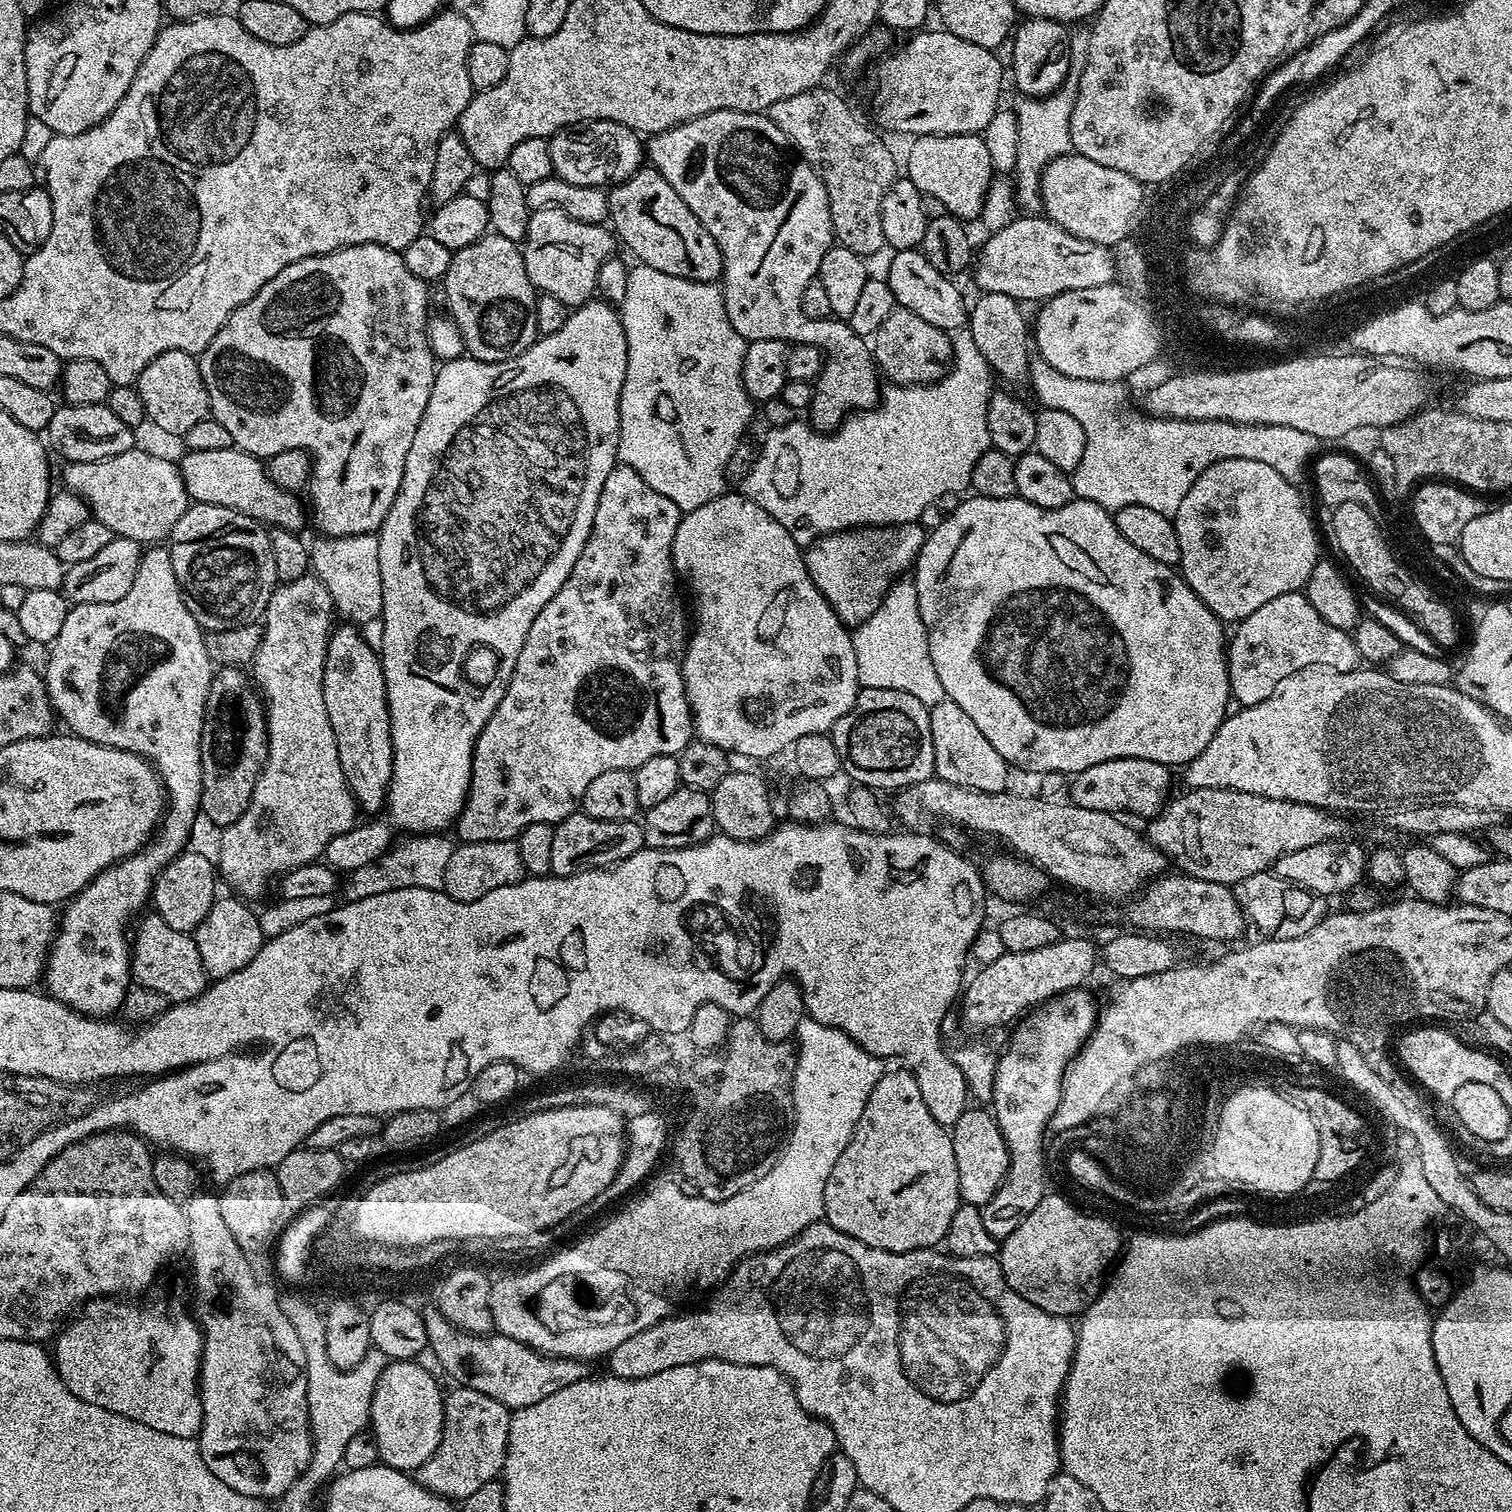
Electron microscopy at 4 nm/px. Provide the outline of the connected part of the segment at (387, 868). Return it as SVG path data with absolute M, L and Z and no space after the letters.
M414 834L411 835L408 840L402 843L400 846L394 846L390 848L387 852L384 853L383 856L380 856L374 862L366 862L366 866L358 866L358 870L354 870L353 872L347 873L343 877L342 880L342 892L344 888L344 897L343 899L347 902L358 902L362 898L374 898L374 894L386 894L390 890L406 890L407 888L421 888L422 890L434 890L435 892L441 891L444 887L444 879L446 878L446 865L450 863L450 854L452 853L452 849L454 847L453 841L448 841L449 837L444 834Z

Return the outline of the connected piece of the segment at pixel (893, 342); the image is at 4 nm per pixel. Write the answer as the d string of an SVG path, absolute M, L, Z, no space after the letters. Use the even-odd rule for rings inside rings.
M897 307L890 317L882 322L872 337L873 359L877 369L889 383L898 385L932 384L951 369L953 346L949 333L940 327L931 326L918 314Z

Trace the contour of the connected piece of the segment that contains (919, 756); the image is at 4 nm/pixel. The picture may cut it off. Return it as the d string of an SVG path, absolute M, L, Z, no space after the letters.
M861 688L854 706L830 729L843 772L873 790L899 790L933 779L936 767L928 709L914 694L902 690Z

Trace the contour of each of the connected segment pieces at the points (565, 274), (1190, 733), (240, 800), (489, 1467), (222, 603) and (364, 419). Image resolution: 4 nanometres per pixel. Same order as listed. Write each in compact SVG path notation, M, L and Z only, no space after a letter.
M538 210L528 217L528 229L522 241L526 274L530 274L530 282L537 293L558 298L558 302L568 305L569 309L579 308L597 295L596 279L598 272L607 260L613 259L612 252L618 248L618 240L604 224L587 224L570 218L562 210Z
M972 494L969 497L933 532L925 535L914 565L918 610L926 626L930 658L942 681L945 697L966 710L970 722L977 724L978 730L986 734L990 746L994 746L1013 769L1075 774L1090 766L1098 766L1098 762L1118 758L1142 758L1169 766L1183 766L1198 758L1198 754L1210 746L1210 738L1214 738L1224 717L1229 715L1232 691L1228 681L1225 625L1204 605L1198 594L1190 590L1179 571L1126 542L1126 537L1118 530L1115 515L1089 500L1074 498L1066 506L1043 508L1017 495L986 498Z
M243 667L219 669L213 675L206 698L200 739L200 811L203 819L217 824L220 830L238 822L246 810L268 757L268 722L257 693L248 692L247 684L250 684L250 676Z
M459 1386L453 1389L444 1398L442 1442L438 1442L438 1450L430 1454L426 1463L416 1469L414 1479L446 1500L463 1502L474 1490L503 1473L512 1412L498 1398L490 1398L490 1394Z
M192 502L182 514L182 518L178 518L170 537L174 574L178 578L186 610L194 614L205 633L221 632L234 626L257 623L267 612L272 592L278 583L268 534L269 529L260 521L252 520L246 514L230 510L226 506Z
M359 244L349 248L339 248L325 256L307 256L298 262L290 262L286 270L274 274L250 302L238 306L230 318L214 334L210 346L199 353L202 382L206 382L208 407L211 419L226 426L233 445L251 456L267 458L282 454L282 450L306 450L312 457L312 474L306 485L306 500L310 505L310 520L316 523L317 533L325 537L366 535L379 533L390 506L402 486L402 474L406 466L406 454L410 454L410 442L418 431L418 422L426 414L426 402L430 402L430 390L434 390L434 378L438 361L428 341L428 288L422 278L410 274L401 253L377 244Z

